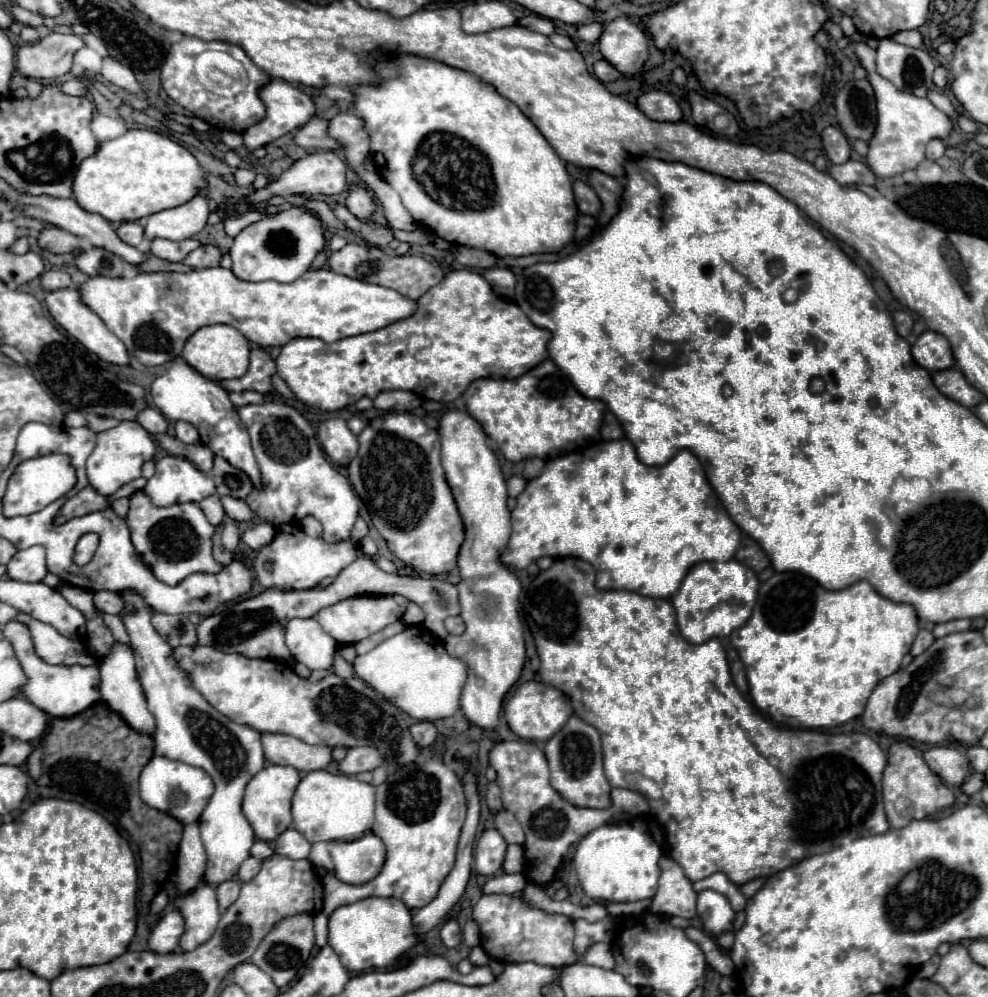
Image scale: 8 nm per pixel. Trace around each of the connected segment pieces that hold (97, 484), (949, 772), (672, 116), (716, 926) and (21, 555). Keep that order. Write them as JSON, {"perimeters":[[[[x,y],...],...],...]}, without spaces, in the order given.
{"perimeters":[[[[119,422],[119,426],[109,428],[97,434],[97,446],[87,460],[87,478],[89,484],[105,496],[115,494],[123,484],[141,476],[141,466],[147,460],[153,460],[155,444],[149,432],[139,422]]],[[[935,746],[923,752],[927,766],[951,788],[959,788],[969,774],[969,758],[953,746]]],[[[661,90],[643,94],[637,100],[637,108],[651,120],[659,120],[659,122],[679,122],[681,120],[679,104]]],[[[703,890],[697,896],[697,916],[705,930],[717,938],[721,932],[731,930],[735,912],[723,894],[715,890]]],[[[43,546],[19,550],[7,564],[7,574],[19,582],[41,582],[47,574]]]]}

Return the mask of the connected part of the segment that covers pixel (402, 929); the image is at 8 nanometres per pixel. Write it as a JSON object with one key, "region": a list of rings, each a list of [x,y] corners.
{"region":[[[363,898],[359,902],[339,906],[329,916],[329,946],[337,952],[349,972],[369,968],[389,968],[415,942],[417,934],[411,922],[411,910],[397,898]]]}

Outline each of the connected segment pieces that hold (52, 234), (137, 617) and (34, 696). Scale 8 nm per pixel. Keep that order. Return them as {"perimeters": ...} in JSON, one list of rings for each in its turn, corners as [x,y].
{"perimeters":[[[[45,228],[39,236],[39,246],[53,252],[53,254],[69,254],[69,252],[77,252],[81,250],[79,238],[61,230],[61,228]]],[[[125,592],[123,600],[129,608],[129,612],[123,616],[123,622],[131,638],[139,680],[149,710],[157,720],[157,730],[153,736],[155,754],[199,766],[215,782],[215,792],[199,818],[201,840],[207,852],[207,866],[203,878],[207,884],[227,882],[237,876],[239,864],[249,858],[249,850],[255,842],[253,828],[241,812],[241,800],[249,780],[265,766],[263,744],[259,742],[261,734],[255,728],[237,724],[217,712],[191,686],[191,682],[173,660],[171,646],[167,646],[167,642],[163,642],[163,638],[159,638],[157,630],[151,626],[153,610],[137,594]]],[[[21,622],[5,624],[3,636],[11,642],[11,646],[19,658],[19,664],[23,666],[23,670],[27,674],[27,682],[21,686],[21,694],[35,706],[43,708],[49,716],[71,718],[71,716],[87,710],[87,706],[93,706],[95,702],[101,700],[97,666],[51,666],[51,664],[43,662],[33,650],[33,642],[31,642],[31,634],[29,634],[27,626],[23,626]]]]}

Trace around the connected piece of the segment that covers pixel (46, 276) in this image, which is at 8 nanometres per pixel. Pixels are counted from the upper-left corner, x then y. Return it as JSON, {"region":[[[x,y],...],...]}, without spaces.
{"region":[[[47,270],[41,274],[41,288],[45,292],[55,292],[55,290],[65,290],[71,286],[71,278],[63,270]]]}

